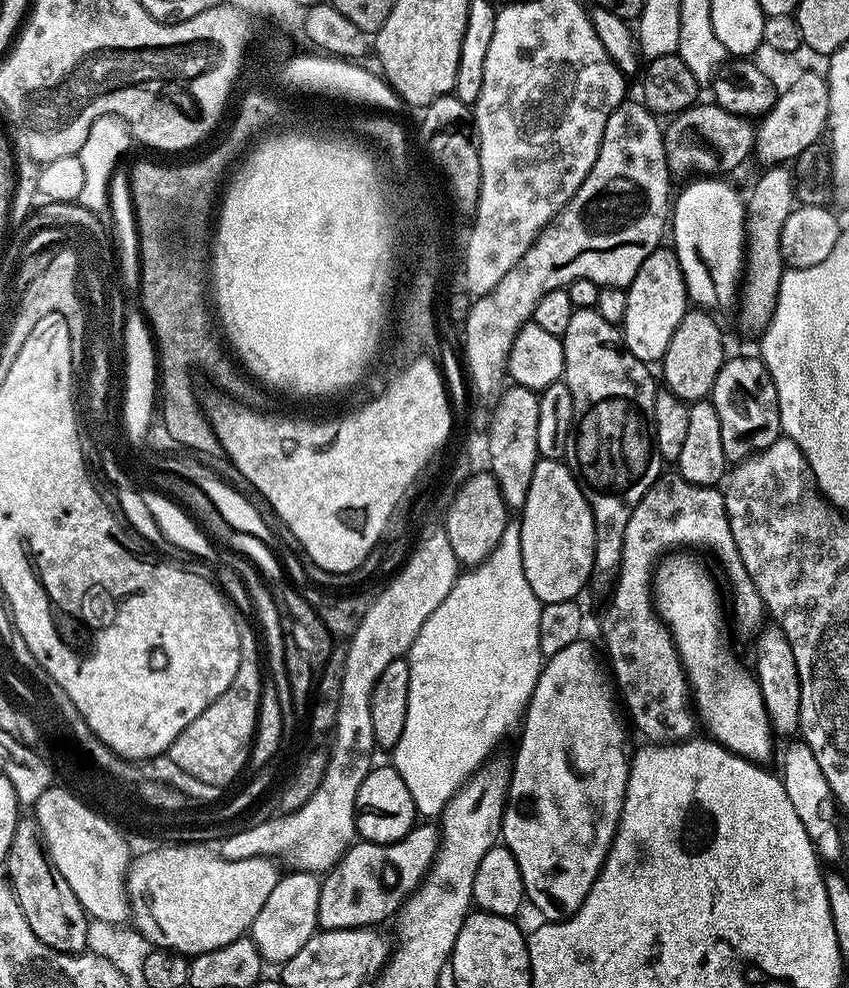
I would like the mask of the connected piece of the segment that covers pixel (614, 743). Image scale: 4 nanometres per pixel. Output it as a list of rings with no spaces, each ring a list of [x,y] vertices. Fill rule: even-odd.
[[[579,638],[543,661],[540,677],[534,686],[534,694],[528,700],[528,707],[522,716],[524,729],[520,732],[520,745],[516,748],[516,761],[513,759],[510,764],[508,801],[504,807],[504,821],[500,827],[503,847],[508,848],[514,862],[518,862],[518,870],[522,874],[527,903],[533,904],[544,915],[543,919],[548,922],[559,922],[573,916],[582,906],[582,902],[586,900],[590,886],[594,886],[600,873],[600,867],[603,866],[605,858],[608,857],[608,851],[616,833],[616,824],[620,820],[620,811],[628,781],[630,756],[627,751],[624,753],[624,724],[620,721],[621,709],[618,707],[618,696],[606,675],[605,665],[603,663],[600,665],[596,661],[595,650],[585,640]]]

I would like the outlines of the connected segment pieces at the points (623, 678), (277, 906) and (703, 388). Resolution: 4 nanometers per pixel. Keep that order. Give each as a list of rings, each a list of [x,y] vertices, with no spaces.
[[[679,474],[664,476],[656,481],[653,479],[649,483],[646,494],[638,502],[638,506],[634,506],[630,514],[630,522],[624,525],[626,526],[626,538],[622,542],[620,567],[614,580],[614,587],[610,592],[612,605],[609,606],[608,613],[604,616],[604,644],[608,647],[609,660],[607,663],[610,665],[615,687],[622,697],[623,707],[626,712],[626,707],[628,707],[628,712],[632,715],[637,730],[645,736],[643,738],[645,741],[664,742],[669,738],[688,738],[693,735],[692,718],[684,710],[684,704],[680,698],[680,680],[682,684],[680,661],[676,655],[672,637],[657,620],[650,607],[650,565],[657,559],[656,554],[665,551],[663,550],[664,544],[705,544],[720,559],[720,564],[724,567],[729,582],[732,583],[732,592],[736,595],[737,614],[756,616],[760,613],[764,614],[766,609],[754,582],[746,574],[746,568],[742,566],[738,548],[728,525],[724,493],[719,487],[692,484],[686,477]]]
[[[293,871],[292,876],[284,875],[277,879],[274,890],[270,890],[270,898],[258,910],[258,918],[254,918],[250,929],[250,939],[260,951],[261,961],[268,960],[275,966],[283,966],[310,938],[318,931],[318,898],[321,881],[309,872]]]
[[[711,311],[685,312],[682,322],[678,322],[678,330],[674,330],[674,338],[670,338],[670,346],[666,346],[666,354],[662,361],[664,380],[668,383],[665,385],[676,393],[679,400],[685,402],[705,399],[711,393],[714,382],[718,378],[718,370],[726,359],[720,324],[708,312]]]

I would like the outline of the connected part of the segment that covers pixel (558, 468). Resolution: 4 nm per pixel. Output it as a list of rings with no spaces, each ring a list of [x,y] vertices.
[[[537,460],[534,478],[530,478],[530,490],[519,513],[520,545],[522,546],[522,570],[526,570],[526,582],[540,599],[541,605],[554,602],[575,601],[584,587],[589,587],[594,566],[594,518],[590,506],[580,489],[575,471],[567,468],[564,460]]]

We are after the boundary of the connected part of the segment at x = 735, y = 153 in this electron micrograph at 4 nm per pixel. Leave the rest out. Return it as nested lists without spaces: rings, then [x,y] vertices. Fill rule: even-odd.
[[[697,102],[685,112],[671,117],[669,124],[672,125],[663,129],[669,169],[673,166],[690,166],[690,162],[684,162],[686,150],[696,164],[702,164],[702,168],[706,170],[706,178],[712,178],[717,174],[734,171],[754,150],[753,121],[738,114],[730,114],[715,102]]]

